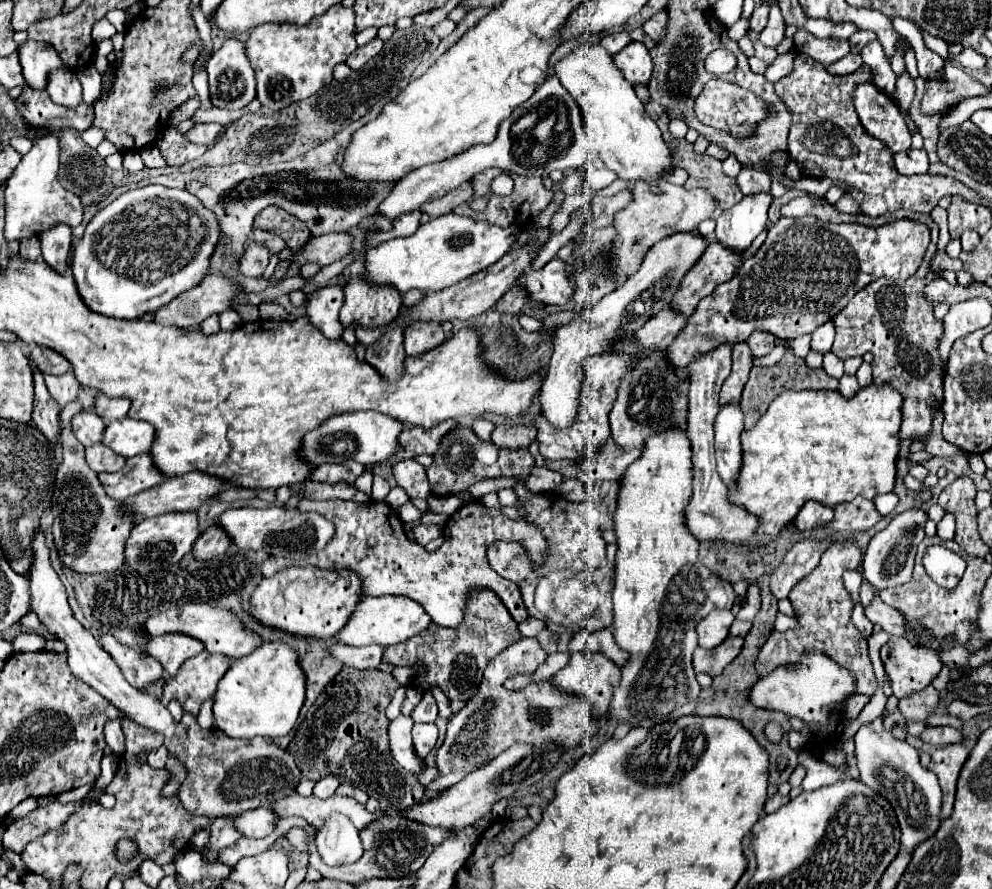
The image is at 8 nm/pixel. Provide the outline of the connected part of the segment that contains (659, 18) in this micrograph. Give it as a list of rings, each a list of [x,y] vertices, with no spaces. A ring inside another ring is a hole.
[[[660,12],[656,16],[652,16],[644,26],[644,32],[652,38],[652,40],[660,40],[666,36],[666,28],[668,28],[668,14]]]

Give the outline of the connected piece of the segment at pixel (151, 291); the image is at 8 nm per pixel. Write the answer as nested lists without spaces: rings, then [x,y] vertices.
[[[160,184],[130,190],[102,208],[86,228],[82,242],[72,254],[72,272],[86,306],[102,316],[138,320],[148,312],[172,302],[178,294],[196,288],[208,274],[210,258],[220,240],[220,226],[202,202],[186,190],[170,190]]]

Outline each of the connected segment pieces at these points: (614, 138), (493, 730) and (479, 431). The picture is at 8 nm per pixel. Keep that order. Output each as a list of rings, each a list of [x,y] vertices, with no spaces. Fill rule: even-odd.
[[[582,42],[556,62],[554,76],[558,76],[562,86],[580,106],[584,128],[608,170],[614,170],[620,178],[634,184],[636,178],[654,182],[664,170],[672,168],[670,150],[664,144],[658,126],[646,116],[634,86],[622,76],[602,44]]]
[[[522,638],[488,662],[478,692],[466,702],[464,708],[448,718],[446,738],[436,754],[440,776],[426,788],[426,798],[448,786],[454,786],[466,774],[494,760],[512,746],[512,740],[532,746],[556,744],[564,750],[572,750],[580,744],[590,720],[594,718],[594,708],[584,694],[564,692],[550,678],[532,682],[530,686],[516,692],[504,688],[504,682],[516,674],[534,674],[536,668],[544,664],[546,656],[548,654],[540,648],[536,638]]]
[[[476,420],[474,426],[472,426],[472,430],[474,430],[474,434],[476,434],[478,438],[490,440],[490,436],[492,436],[492,432],[494,432],[494,424],[488,422],[488,420]]]

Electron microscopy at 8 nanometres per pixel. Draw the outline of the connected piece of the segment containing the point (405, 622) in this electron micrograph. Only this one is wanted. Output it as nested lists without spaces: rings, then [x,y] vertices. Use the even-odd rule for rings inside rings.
[[[364,596],[358,602],[350,622],[344,630],[338,632],[338,640],[348,646],[368,646],[368,644],[382,644],[392,646],[406,642],[408,638],[424,632],[432,624],[426,610],[406,596]]]

